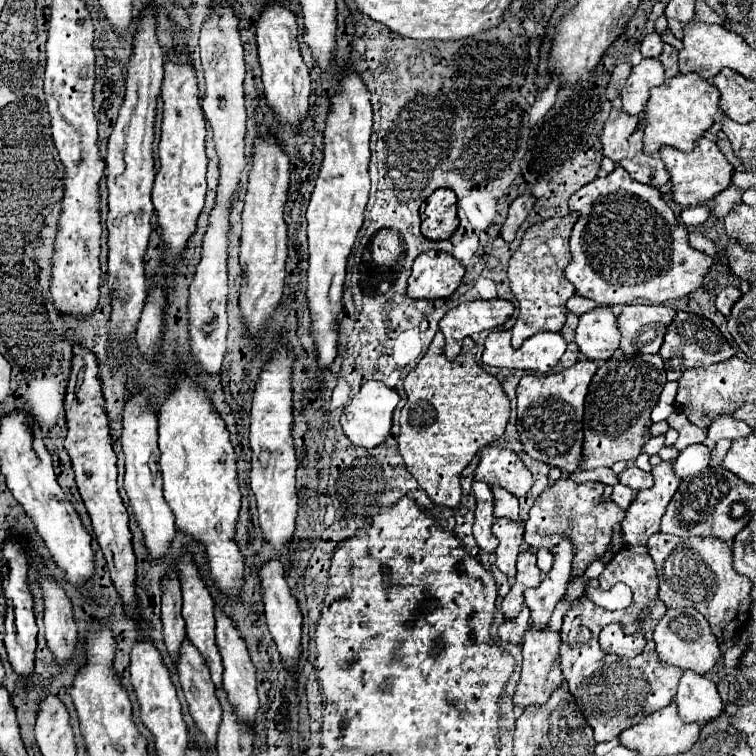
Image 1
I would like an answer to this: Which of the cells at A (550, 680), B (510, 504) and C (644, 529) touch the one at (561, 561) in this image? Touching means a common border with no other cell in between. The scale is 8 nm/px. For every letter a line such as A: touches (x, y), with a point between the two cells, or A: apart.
A: touches (538, 630)
B: apart
C: apart

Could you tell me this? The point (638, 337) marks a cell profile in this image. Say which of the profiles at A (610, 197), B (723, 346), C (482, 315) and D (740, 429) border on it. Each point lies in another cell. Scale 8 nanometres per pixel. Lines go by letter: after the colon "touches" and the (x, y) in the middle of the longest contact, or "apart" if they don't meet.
A: touches (654, 304)
B: touches (666, 330)
C: apart
D: apart

